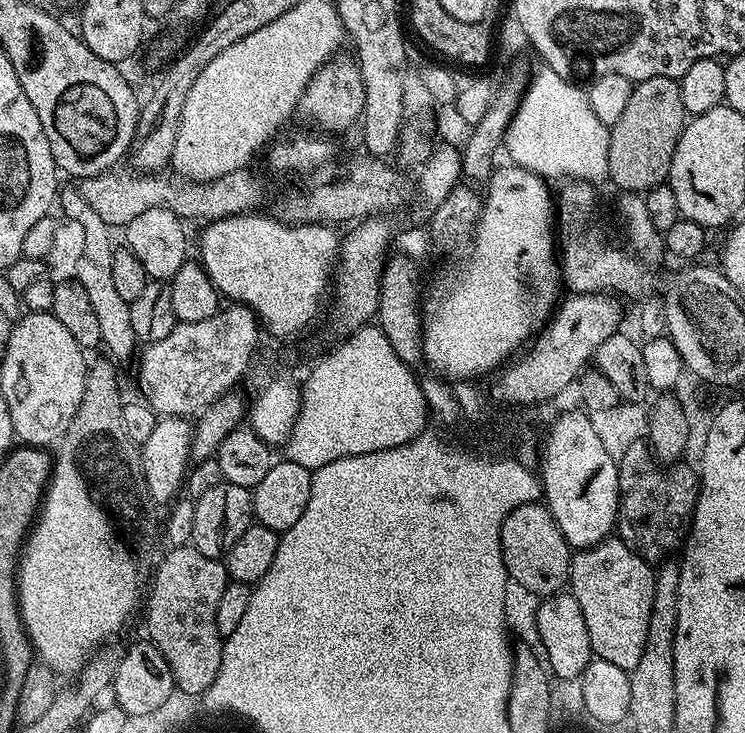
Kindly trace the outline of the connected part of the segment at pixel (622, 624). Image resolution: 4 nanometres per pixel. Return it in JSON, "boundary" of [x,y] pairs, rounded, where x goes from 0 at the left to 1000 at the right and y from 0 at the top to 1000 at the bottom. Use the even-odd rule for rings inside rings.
{"boundary":[[[817,734],[791,748],[769,752],[762,772],[765,806],[787,843],[795,894],[844,920],[862,899],[881,783],[877,771],[831,734]]]}

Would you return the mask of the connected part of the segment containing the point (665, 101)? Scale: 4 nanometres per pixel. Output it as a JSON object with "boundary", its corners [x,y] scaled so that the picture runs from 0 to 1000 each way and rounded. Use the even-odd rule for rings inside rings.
{"boundary":[[[867,106],[848,116],[843,143],[838,147],[830,166],[819,171],[819,216],[816,217],[816,246],[827,250],[831,261],[863,265],[878,254],[893,250],[899,237],[899,221],[910,199],[910,188],[918,181],[921,154],[915,145],[915,123],[911,109],[899,106]]]}

